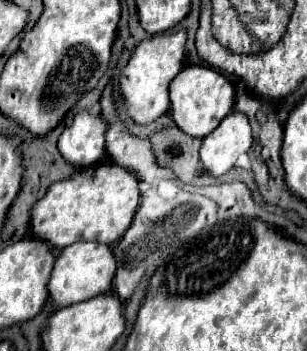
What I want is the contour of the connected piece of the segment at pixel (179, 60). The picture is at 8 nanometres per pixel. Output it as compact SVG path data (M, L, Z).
M185 31L161 33L143 39L129 63L119 75L119 91L127 103L127 117L137 125L149 125L157 117L169 111L169 81L183 69L183 45L185 45Z

